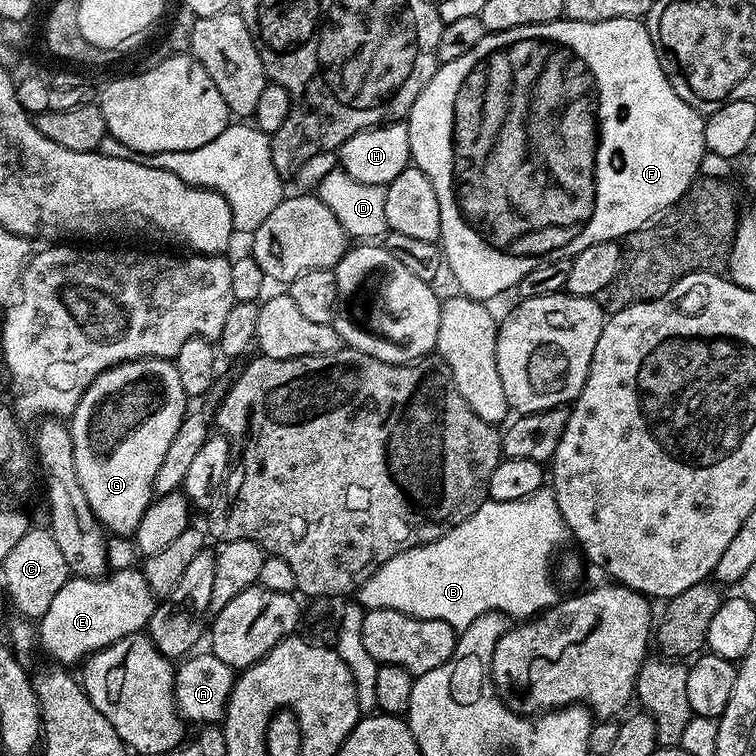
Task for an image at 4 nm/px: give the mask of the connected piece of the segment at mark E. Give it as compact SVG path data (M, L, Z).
M124 568L121 572L114 572L98 580L87 580L81 576L69 578L62 590L58 590L54 602L50 602L50 610L46 610L46 614L38 621L38 644L41 649L44 647L45 654L52 659L49 661L60 666L79 665L93 652L118 642L123 636L133 636L135 632L147 629L148 620L152 617L158 600L153 596L143 571L136 569L135 572L132 568Z

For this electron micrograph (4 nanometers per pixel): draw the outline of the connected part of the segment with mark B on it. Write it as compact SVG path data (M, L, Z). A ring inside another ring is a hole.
M551 487L540 488L524 500L514 502L487 499L466 522L454 526L442 538L399 552L393 560L381 564L360 588L358 600L368 610L389 608L423 620L444 620L457 630L470 626L474 618L487 612L502 612L509 618L532 618L557 603L558 595L548 571L554 568L552 552L561 551L564 536L566 540L564 519Z

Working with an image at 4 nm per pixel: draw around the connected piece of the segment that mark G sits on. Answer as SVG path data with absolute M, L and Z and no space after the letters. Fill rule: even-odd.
M145 358L131 360L126 364L115 364L114 367L98 374L94 382L90 382L88 389L82 394L78 406L72 411L70 417L74 470L82 486L82 494L86 494L86 502L90 502L92 512L109 533L117 532L120 536L131 537L135 533L138 522L142 522L142 514L154 499L152 487L154 478L158 474L158 466L162 466L162 458L166 458L166 450L170 448L170 442L174 442L174 434L178 434L182 426L185 411L186 397L182 390L182 382L178 382L178 370L172 360ZM148 374L162 376L162 380L168 382L168 402L162 408L162 412L150 418L140 432L138 430L134 432L132 440L128 438L110 456L88 456L86 444L84 444L86 414L104 394L120 388L124 382L132 382L134 378L148 376Z

